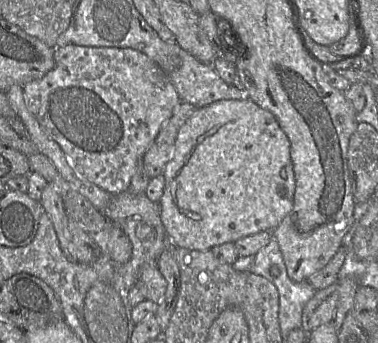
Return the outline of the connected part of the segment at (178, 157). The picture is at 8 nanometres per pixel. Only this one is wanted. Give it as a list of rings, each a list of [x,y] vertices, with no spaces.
[[[245,98],[244,100],[220,100],[198,108],[179,129],[172,158],[166,164],[163,176],[165,185],[159,201],[160,217],[169,241],[173,246],[176,246],[176,248],[208,251],[215,246],[227,242],[234,243],[239,239],[257,234],[258,232],[272,232],[293,208],[295,177],[290,157],[289,140],[279,126],[276,118],[269,111],[259,107],[248,98]]]

